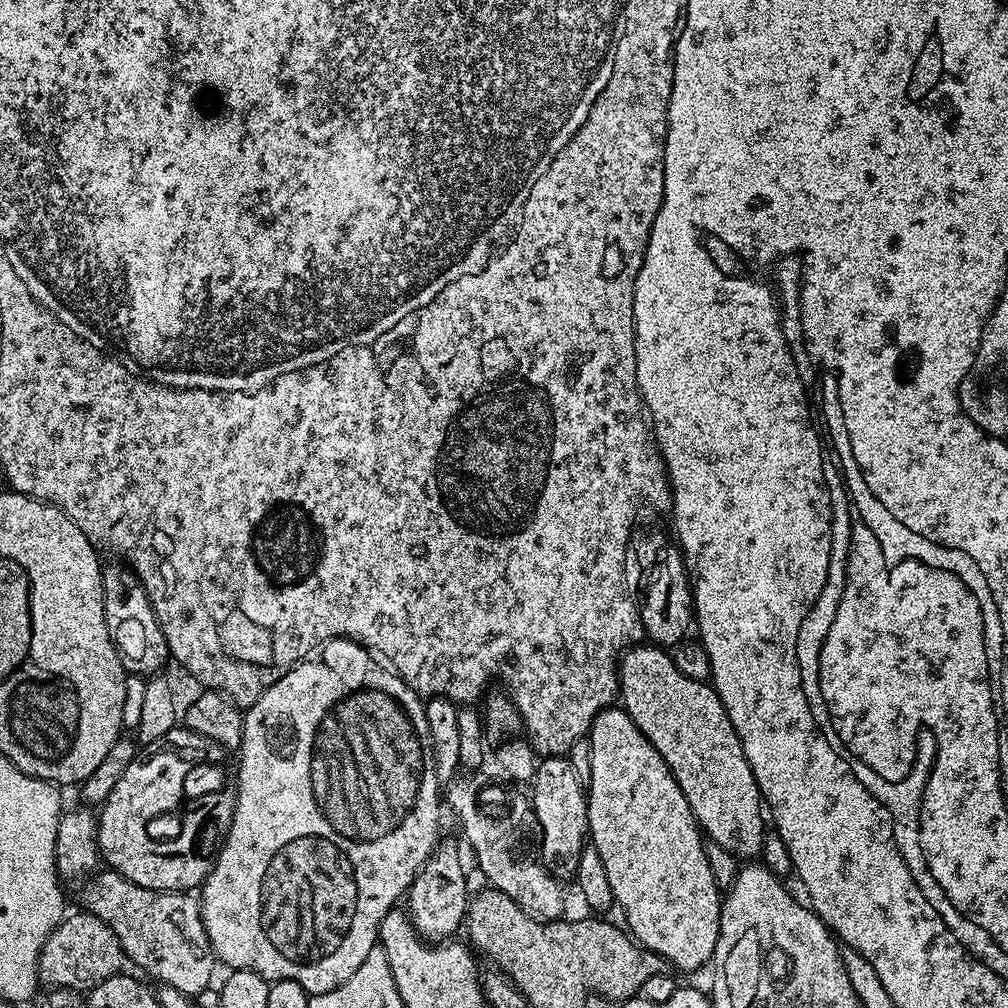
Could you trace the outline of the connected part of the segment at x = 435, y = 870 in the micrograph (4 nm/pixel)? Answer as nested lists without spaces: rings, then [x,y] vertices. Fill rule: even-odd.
[[[441,842],[435,852],[414,878],[406,893],[406,911],[409,920],[416,928],[417,936],[428,942],[444,942],[456,932],[456,927],[463,925],[470,903],[468,880],[464,877],[464,864],[460,861],[460,852],[452,844]]]

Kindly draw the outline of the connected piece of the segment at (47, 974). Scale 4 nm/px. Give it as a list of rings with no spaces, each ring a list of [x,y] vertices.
[[[87,910],[69,913],[47,936],[39,954],[39,981],[55,989],[89,992],[108,977],[117,975],[126,962],[117,935],[108,924]]]

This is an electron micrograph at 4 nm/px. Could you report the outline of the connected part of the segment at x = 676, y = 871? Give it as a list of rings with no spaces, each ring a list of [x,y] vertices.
[[[620,706],[601,708],[592,723],[592,778],[586,785],[588,836],[610,878],[610,890],[628,919],[626,928],[641,948],[656,952],[669,965],[696,972],[711,961],[720,937],[721,889],[716,887],[704,853],[705,837],[678,782],[654,746]]]

